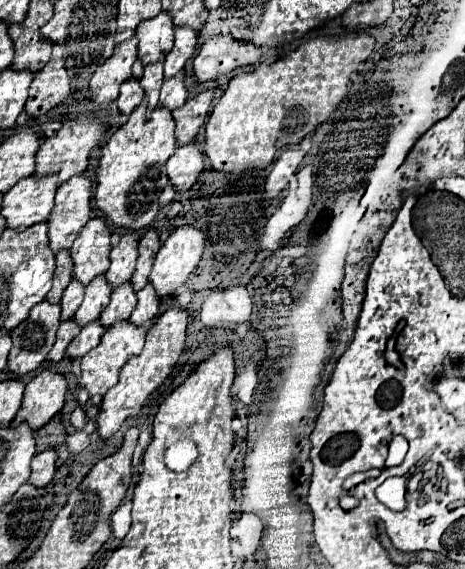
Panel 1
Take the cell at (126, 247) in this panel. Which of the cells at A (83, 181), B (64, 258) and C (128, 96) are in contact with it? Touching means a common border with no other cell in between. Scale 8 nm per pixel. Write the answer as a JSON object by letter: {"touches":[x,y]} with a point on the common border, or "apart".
{"A":"apart","B":"apart","C":"apart"}

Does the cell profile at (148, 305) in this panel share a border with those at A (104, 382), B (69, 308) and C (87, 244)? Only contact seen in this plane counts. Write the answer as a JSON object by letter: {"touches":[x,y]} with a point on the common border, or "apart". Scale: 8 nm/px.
{"A":{"touches":[137,324]},"B":"apart","C":"apart"}

